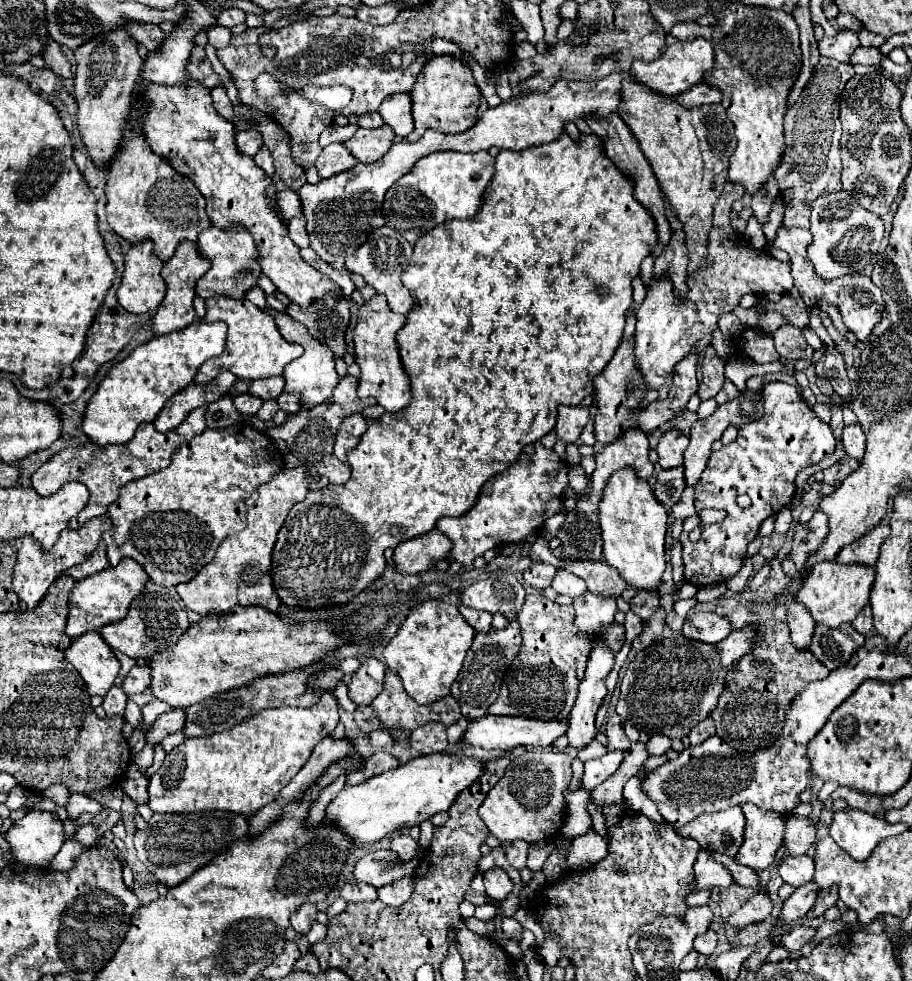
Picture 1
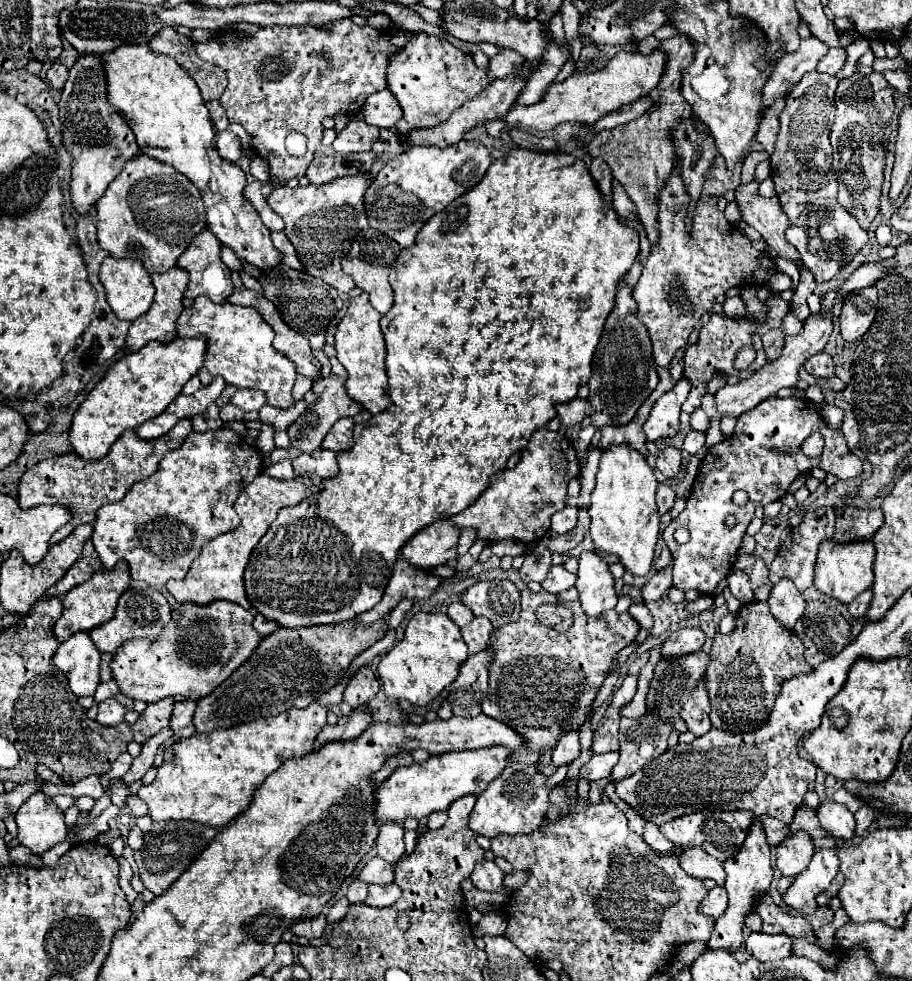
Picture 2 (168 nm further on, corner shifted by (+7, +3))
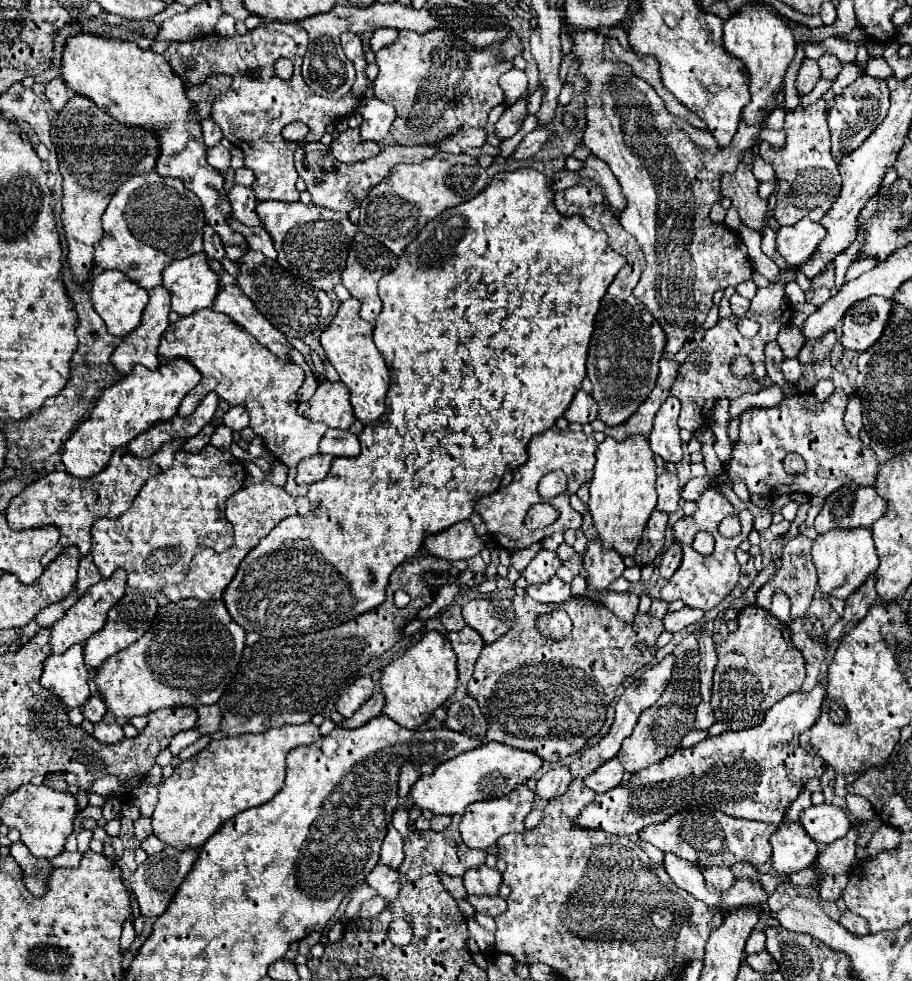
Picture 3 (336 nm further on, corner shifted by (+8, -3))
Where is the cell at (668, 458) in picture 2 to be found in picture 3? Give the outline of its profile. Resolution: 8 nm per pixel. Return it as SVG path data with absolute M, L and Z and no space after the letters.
M662 472L656 480L656 492L658 492L658 510L662 512L674 512L680 504L680 486L678 476L672 472Z

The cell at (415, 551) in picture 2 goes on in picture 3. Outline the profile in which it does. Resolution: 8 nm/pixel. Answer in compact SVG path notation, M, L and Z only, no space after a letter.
M468 520L458 522L438 534L432 534L424 540L426 554L432 554L436 558L444 558L448 562L452 560L468 560L484 548L482 540L474 532L472 524Z

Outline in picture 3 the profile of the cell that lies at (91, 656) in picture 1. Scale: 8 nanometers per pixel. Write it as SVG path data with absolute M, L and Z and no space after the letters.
M82 644L70 646L64 654L50 654L44 662L40 684L56 692L68 708L84 706L90 698L88 668L84 664Z

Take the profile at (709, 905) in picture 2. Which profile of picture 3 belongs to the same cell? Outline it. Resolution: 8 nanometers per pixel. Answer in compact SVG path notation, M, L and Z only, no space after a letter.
M736 880L730 890L722 892L722 902L724 902L724 906L730 906L730 908L736 908L746 902L750 902L750 904L764 902L764 898L766 898L766 894L762 892L762 888L750 880Z

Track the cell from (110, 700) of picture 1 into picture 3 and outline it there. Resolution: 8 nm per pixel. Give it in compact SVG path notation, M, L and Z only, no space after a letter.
M106 714L96 726L94 726L94 736L104 742L104 744L116 744L120 740L124 740L124 730L122 726L116 722L114 714Z

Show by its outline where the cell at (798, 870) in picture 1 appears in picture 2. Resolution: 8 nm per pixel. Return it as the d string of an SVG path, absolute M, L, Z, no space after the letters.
M799 830L799 832L791 834L789 838L785 838L777 846L775 866L779 868L779 872L783 876L795 878L809 866L809 862L813 858L813 852L815 852L813 838L809 836L809 832Z

